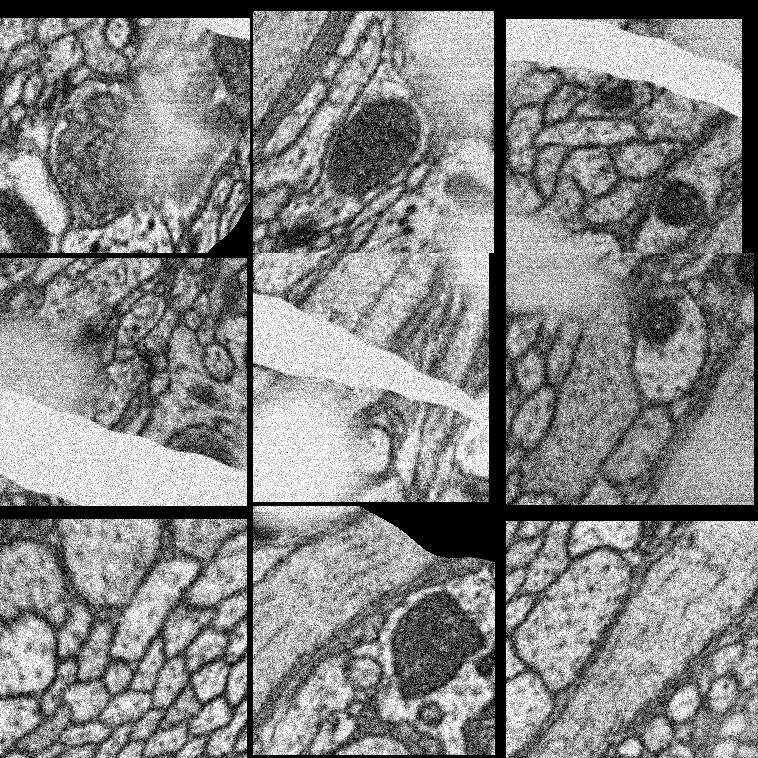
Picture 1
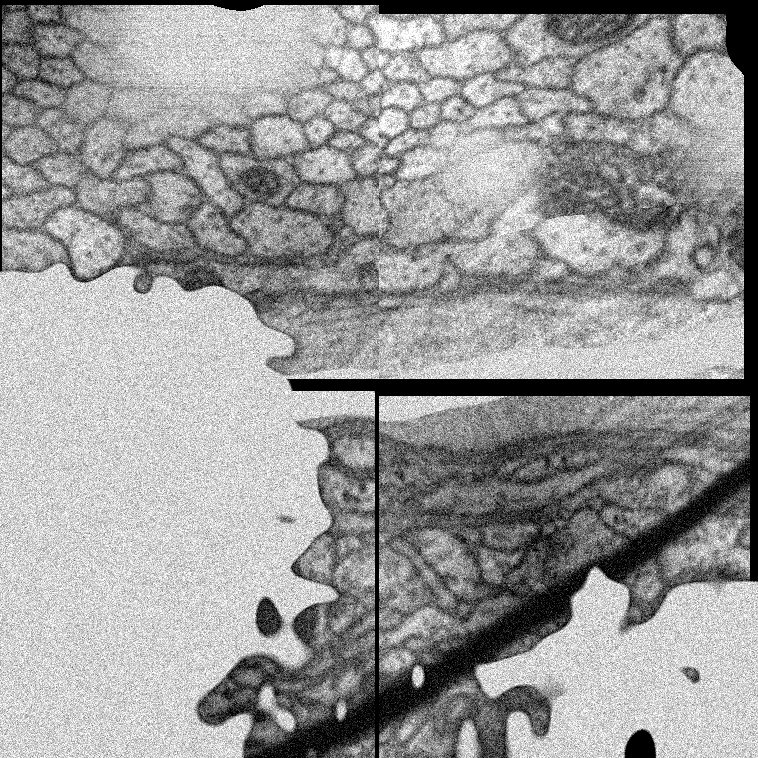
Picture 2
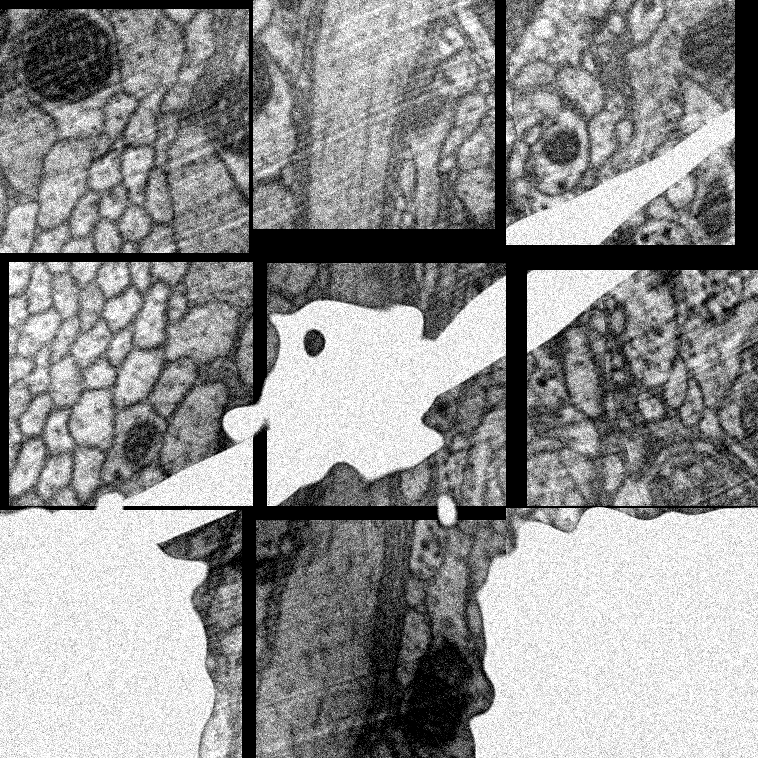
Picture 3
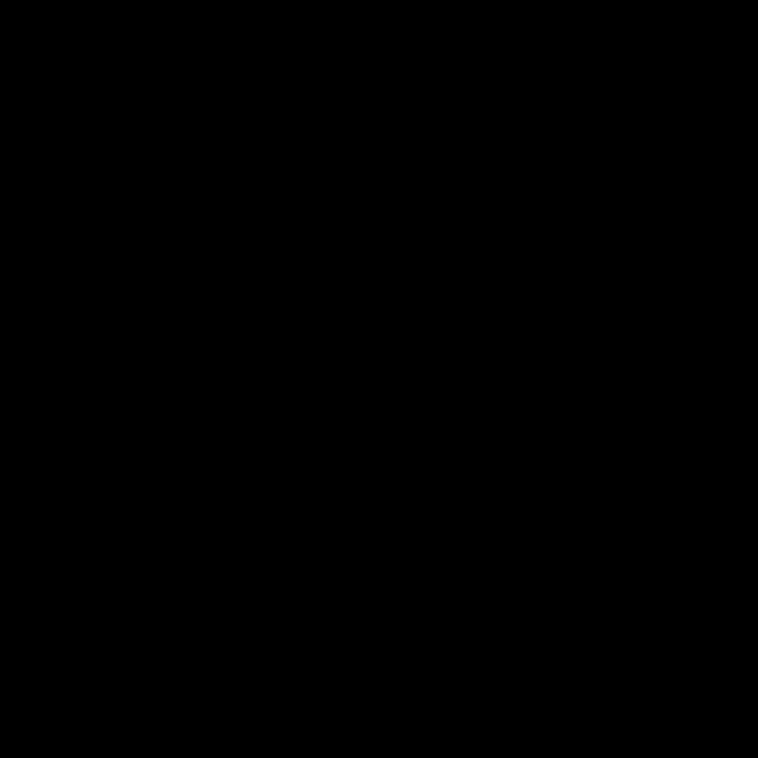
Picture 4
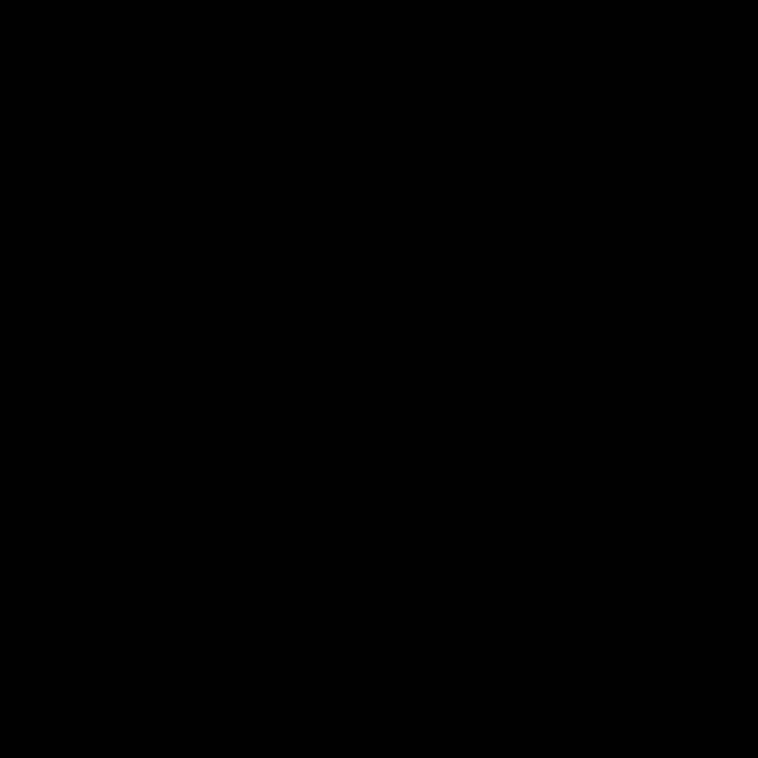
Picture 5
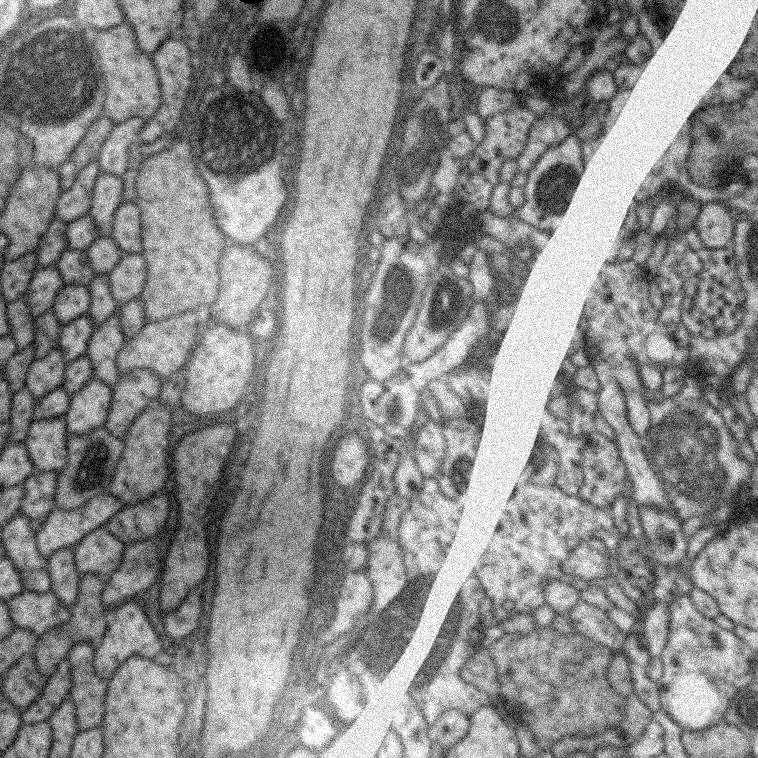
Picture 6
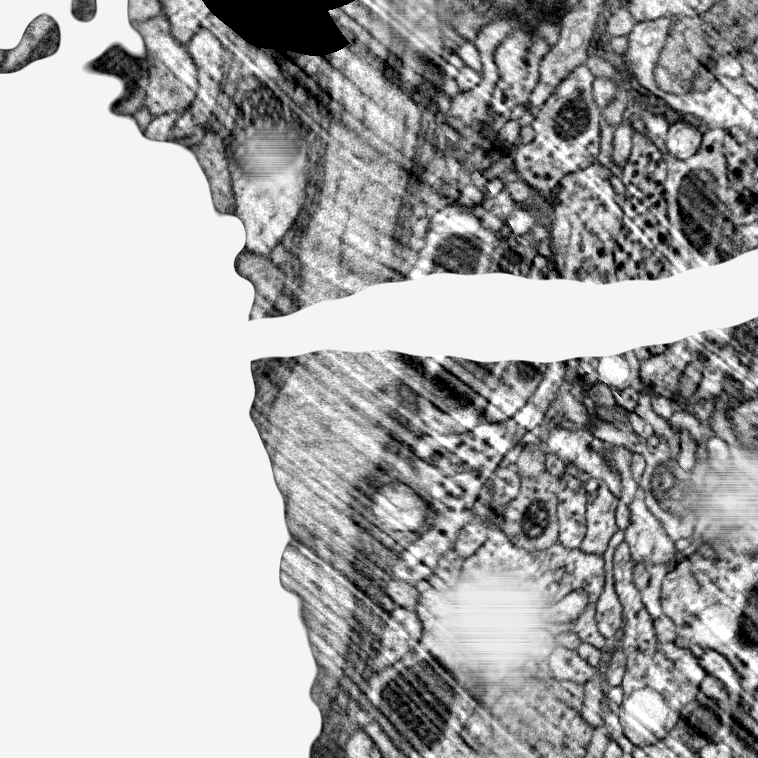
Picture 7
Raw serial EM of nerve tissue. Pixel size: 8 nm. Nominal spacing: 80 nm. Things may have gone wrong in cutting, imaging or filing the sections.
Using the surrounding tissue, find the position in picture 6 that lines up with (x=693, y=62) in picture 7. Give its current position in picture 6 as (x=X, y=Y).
(x=721, y=154)

